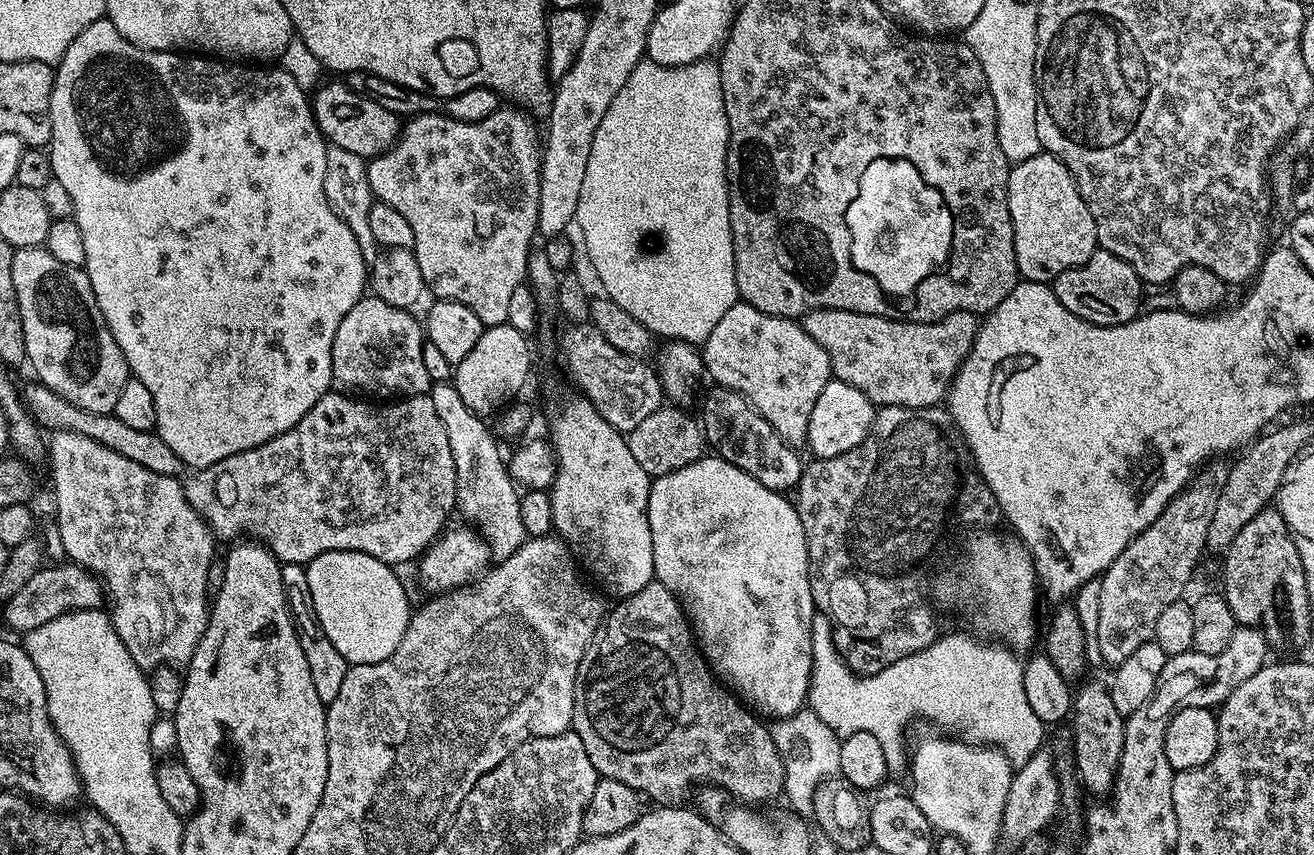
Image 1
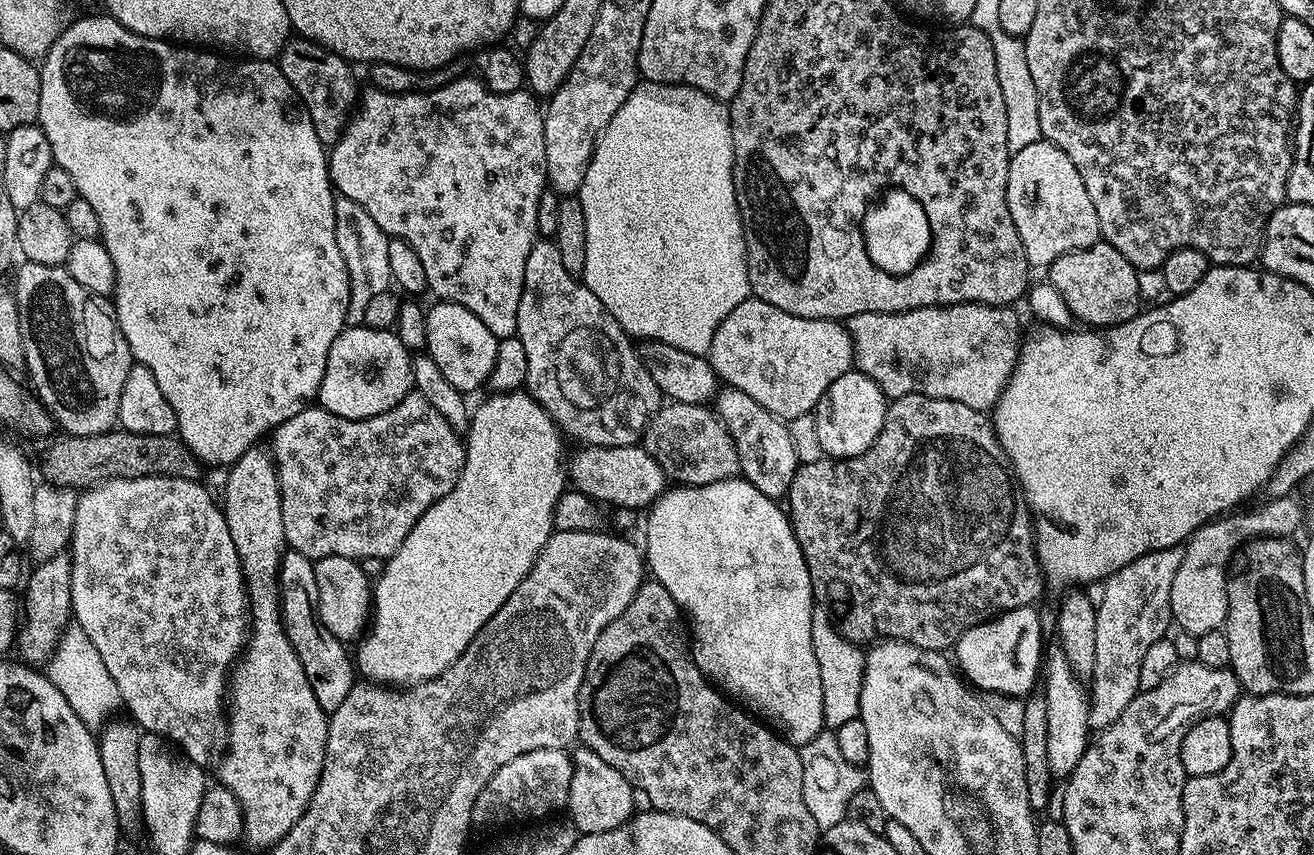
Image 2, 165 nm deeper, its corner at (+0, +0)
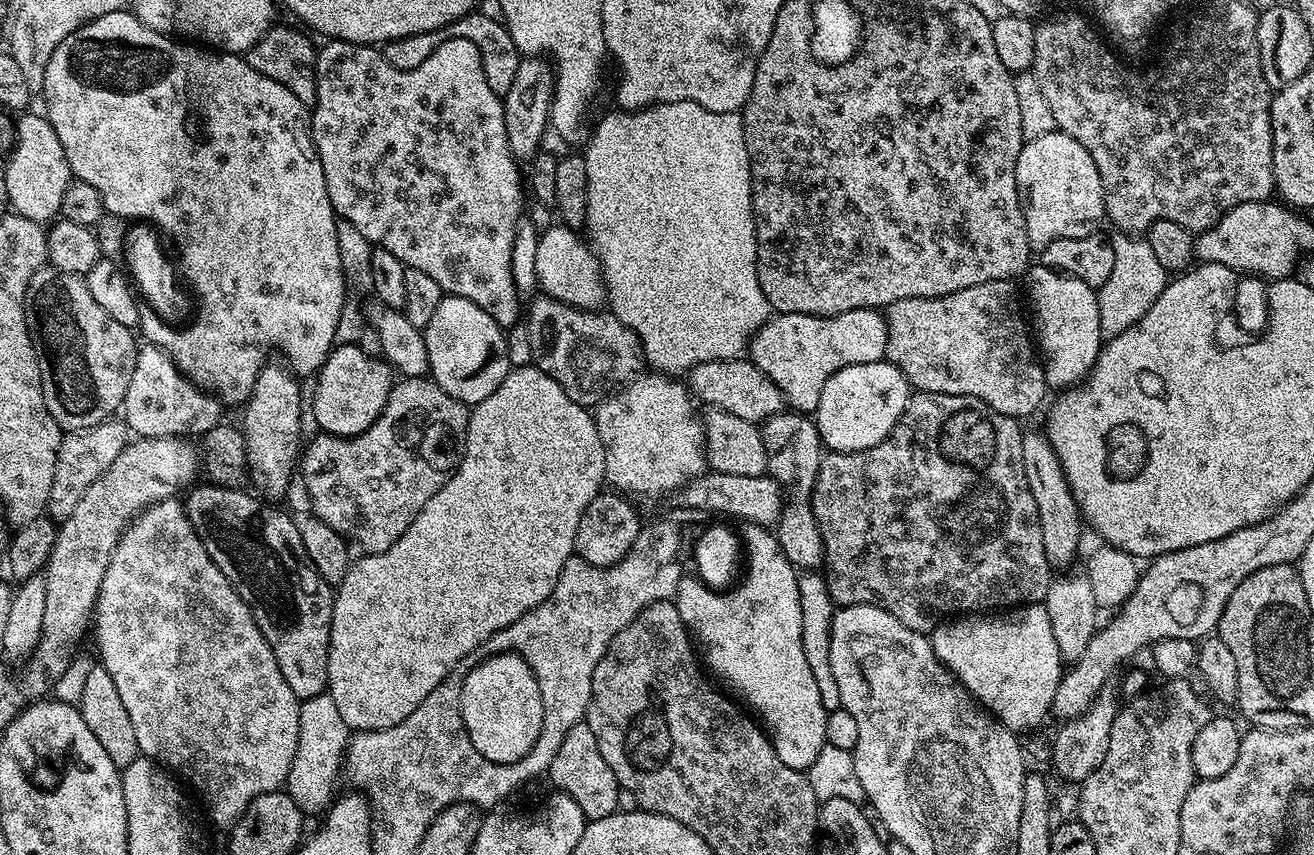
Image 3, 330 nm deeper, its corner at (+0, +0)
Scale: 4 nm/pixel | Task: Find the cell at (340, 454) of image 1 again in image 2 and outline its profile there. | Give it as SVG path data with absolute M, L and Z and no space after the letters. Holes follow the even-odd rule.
M416 390L409 392L406 398L402 398L402 402L398 402L398 406L386 410L386 414L374 414L374 418L365 420L338 418L338 414L330 414L330 410L325 408L306 407L298 414L294 414L294 418L277 426L271 433L271 440L270 451L276 462L276 473L280 483L282 526L286 526L286 545L291 551L307 556L313 562L327 556L341 556L357 562L365 562L364 560L387 561L389 556L399 550L402 542L406 542L406 534L410 534L410 530L414 530L418 518L422 518L422 514L426 514L426 510L430 510L430 506L434 506L434 502L438 502L443 496L450 494L450 490L454 490L454 486L462 474L466 447L461 433L455 432L450 426L450 422L446 422L446 418L442 418L442 414L438 414L438 410L434 410L434 406L430 406L430 402L426 402L426 398Z

